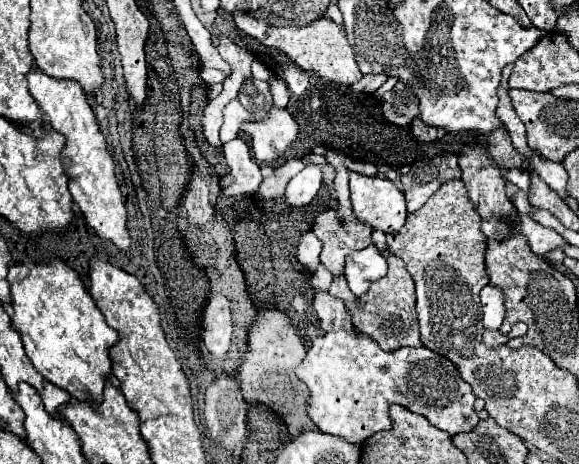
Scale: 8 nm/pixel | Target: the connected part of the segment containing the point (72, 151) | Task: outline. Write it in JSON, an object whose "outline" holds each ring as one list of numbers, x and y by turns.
{"outline":[[32,68,26,78,30,94,46,112,50,126,66,138,66,144,62,148,62,164,66,166,66,174,70,178,68,190,72,194,72,200,78,204,86,222,96,230,100,238,114,242,120,250,126,250,130,246,130,236,126,230,126,208,122,192,114,174,114,160,106,150,106,140,98,128,92,106,84,98,82,88,68,78,50,78,38,68]]}

